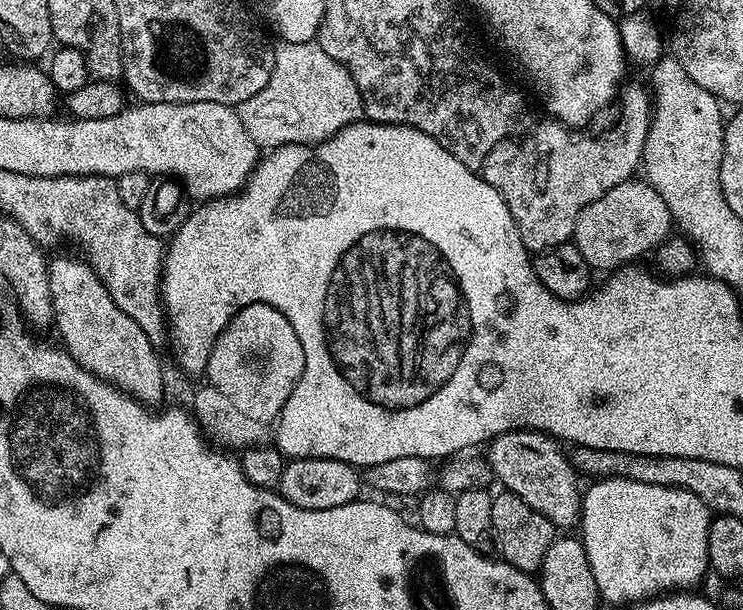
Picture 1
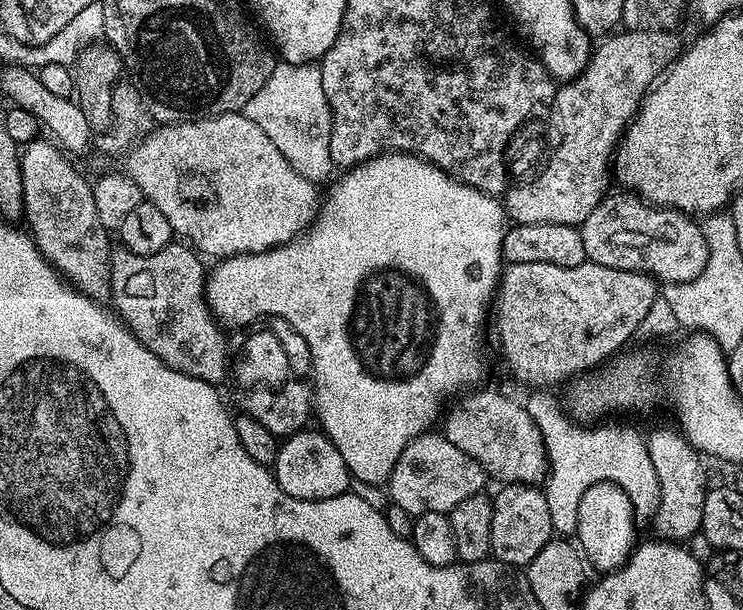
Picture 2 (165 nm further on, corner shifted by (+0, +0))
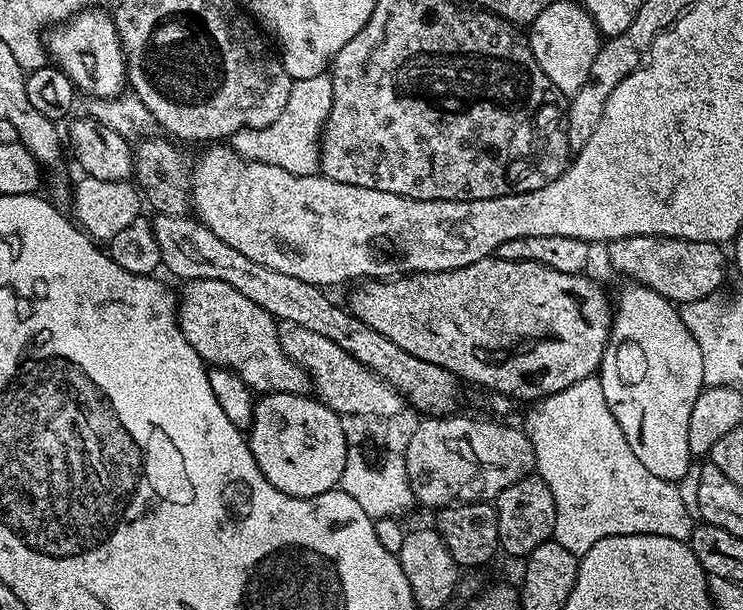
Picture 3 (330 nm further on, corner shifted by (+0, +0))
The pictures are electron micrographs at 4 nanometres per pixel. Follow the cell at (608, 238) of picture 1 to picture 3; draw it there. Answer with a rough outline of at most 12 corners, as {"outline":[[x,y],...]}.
{"outline":[[665,236],[618,238],[608,260],[673,304],[715,296],[724,248]]}

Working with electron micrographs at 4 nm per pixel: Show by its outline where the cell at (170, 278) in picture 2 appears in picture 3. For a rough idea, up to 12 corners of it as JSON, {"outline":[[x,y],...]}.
{"outline":[[217,280],[178,292],[180,329],[256,394],[309,395],[282,328]]}

